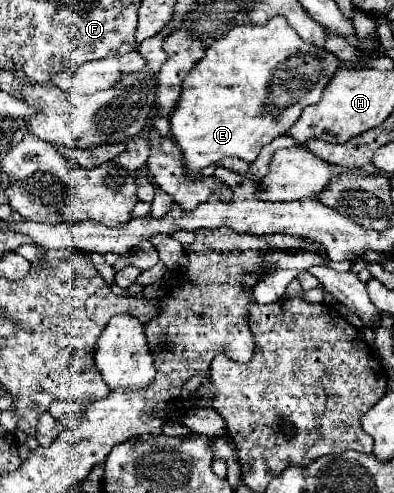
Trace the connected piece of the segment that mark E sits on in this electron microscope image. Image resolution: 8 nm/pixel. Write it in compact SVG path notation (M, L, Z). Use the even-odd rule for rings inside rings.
M272 16L264 26L234 26L206 50L204 58L198 60L184 78L180 102L170 114L170 128L182 150L184 164L194 172L218 164L226 156L252 164L262 146L284 134L286 128L298 120L302 108L320 102L322 90L338 70L340 60L332 52L302 40L284 16Z

